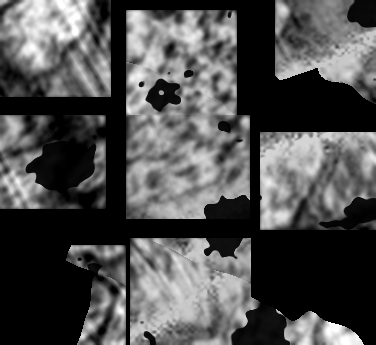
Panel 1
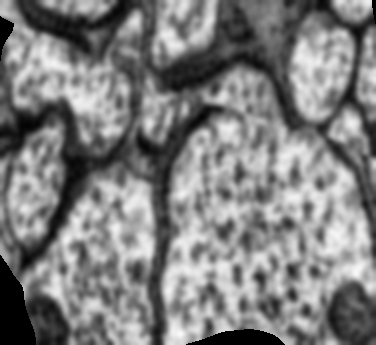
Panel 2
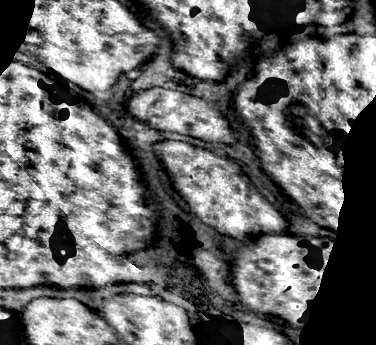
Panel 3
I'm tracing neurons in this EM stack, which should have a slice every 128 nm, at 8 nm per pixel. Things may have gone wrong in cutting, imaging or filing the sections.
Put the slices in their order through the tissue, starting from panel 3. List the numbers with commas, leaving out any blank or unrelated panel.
3, 2, 1

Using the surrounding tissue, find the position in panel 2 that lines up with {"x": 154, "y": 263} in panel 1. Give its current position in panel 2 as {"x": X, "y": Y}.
{"x": 206, "y": 234}

